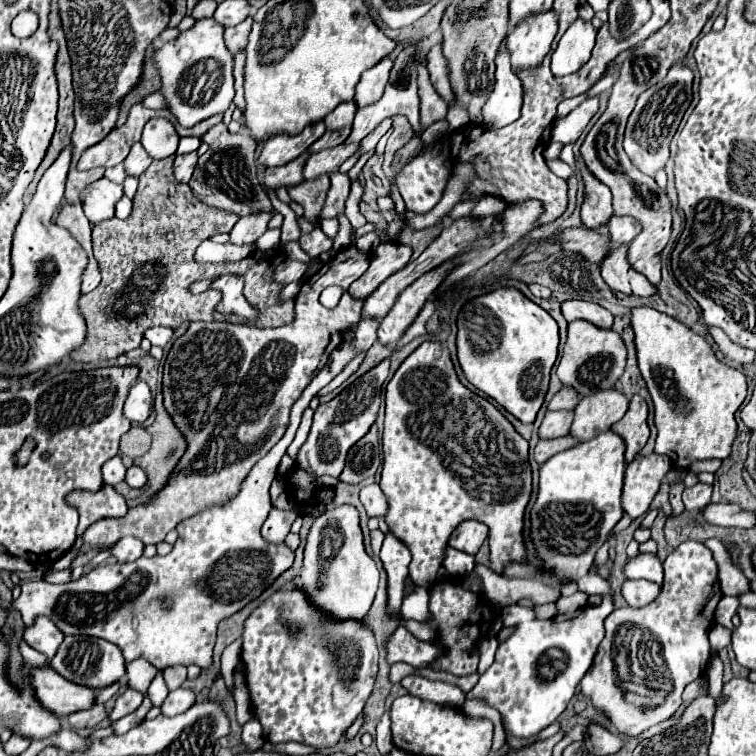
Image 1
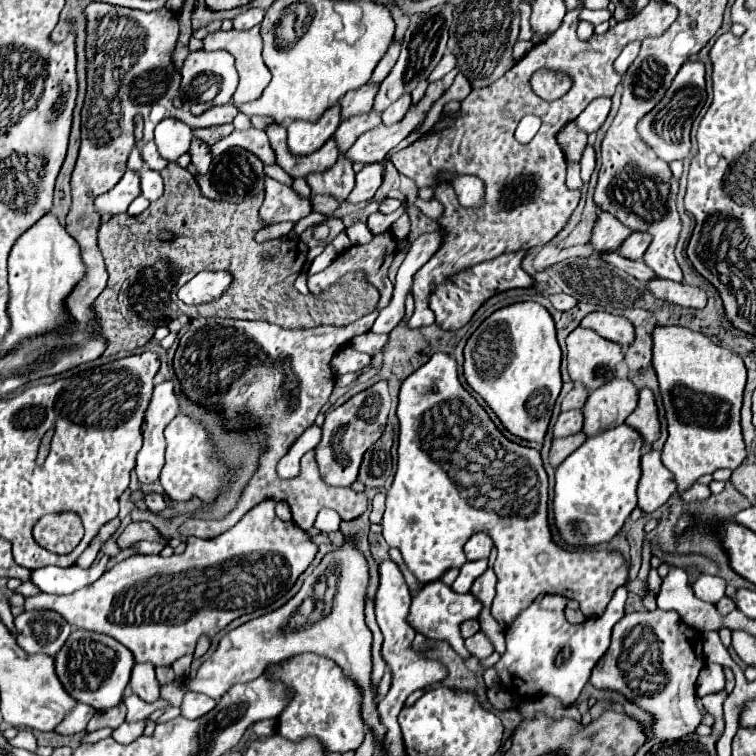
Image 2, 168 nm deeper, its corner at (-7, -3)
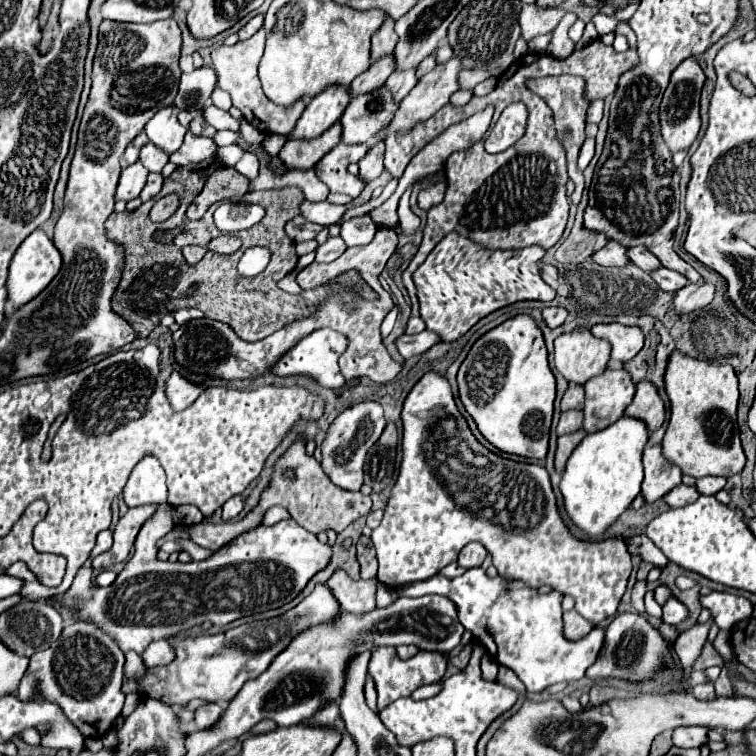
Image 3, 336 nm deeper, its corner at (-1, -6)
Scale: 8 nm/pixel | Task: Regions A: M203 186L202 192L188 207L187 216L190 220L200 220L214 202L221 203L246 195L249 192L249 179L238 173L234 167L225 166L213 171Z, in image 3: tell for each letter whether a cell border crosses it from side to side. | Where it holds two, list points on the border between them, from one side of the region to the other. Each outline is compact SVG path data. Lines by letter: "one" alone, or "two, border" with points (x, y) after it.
A: one

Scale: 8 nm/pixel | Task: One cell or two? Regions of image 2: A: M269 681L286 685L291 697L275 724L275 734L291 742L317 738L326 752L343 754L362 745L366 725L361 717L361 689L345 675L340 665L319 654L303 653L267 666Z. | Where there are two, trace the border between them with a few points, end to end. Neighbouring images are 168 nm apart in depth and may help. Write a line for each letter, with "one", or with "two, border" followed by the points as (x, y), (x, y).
A: one

